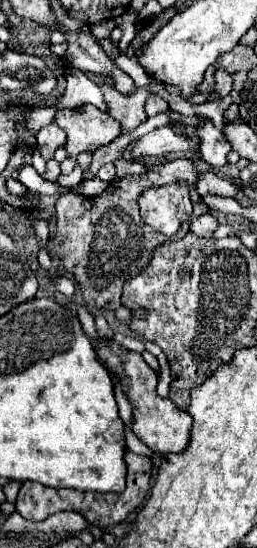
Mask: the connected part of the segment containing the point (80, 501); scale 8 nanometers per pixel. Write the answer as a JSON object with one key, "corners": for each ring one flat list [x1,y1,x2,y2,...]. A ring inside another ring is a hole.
{"corners":[[130,450,124,452,124,462,128,468,128,478,126,478,126,490,120,494,114,492,82,492,82,490,72,490,72,488,50,488,50,486,42,486,38,482,24,482,20,492,18,492,18,500,16,500,16,510,26,518,26,520,46,520,48,516,62,512,62,510,74,510,80,512,90,524,94,526,114,526,122,520,126,520,126,516,130,512,134,512,148,496,150,490,150,476,152,476,152,460,142,456,142,454,134,454]]}

